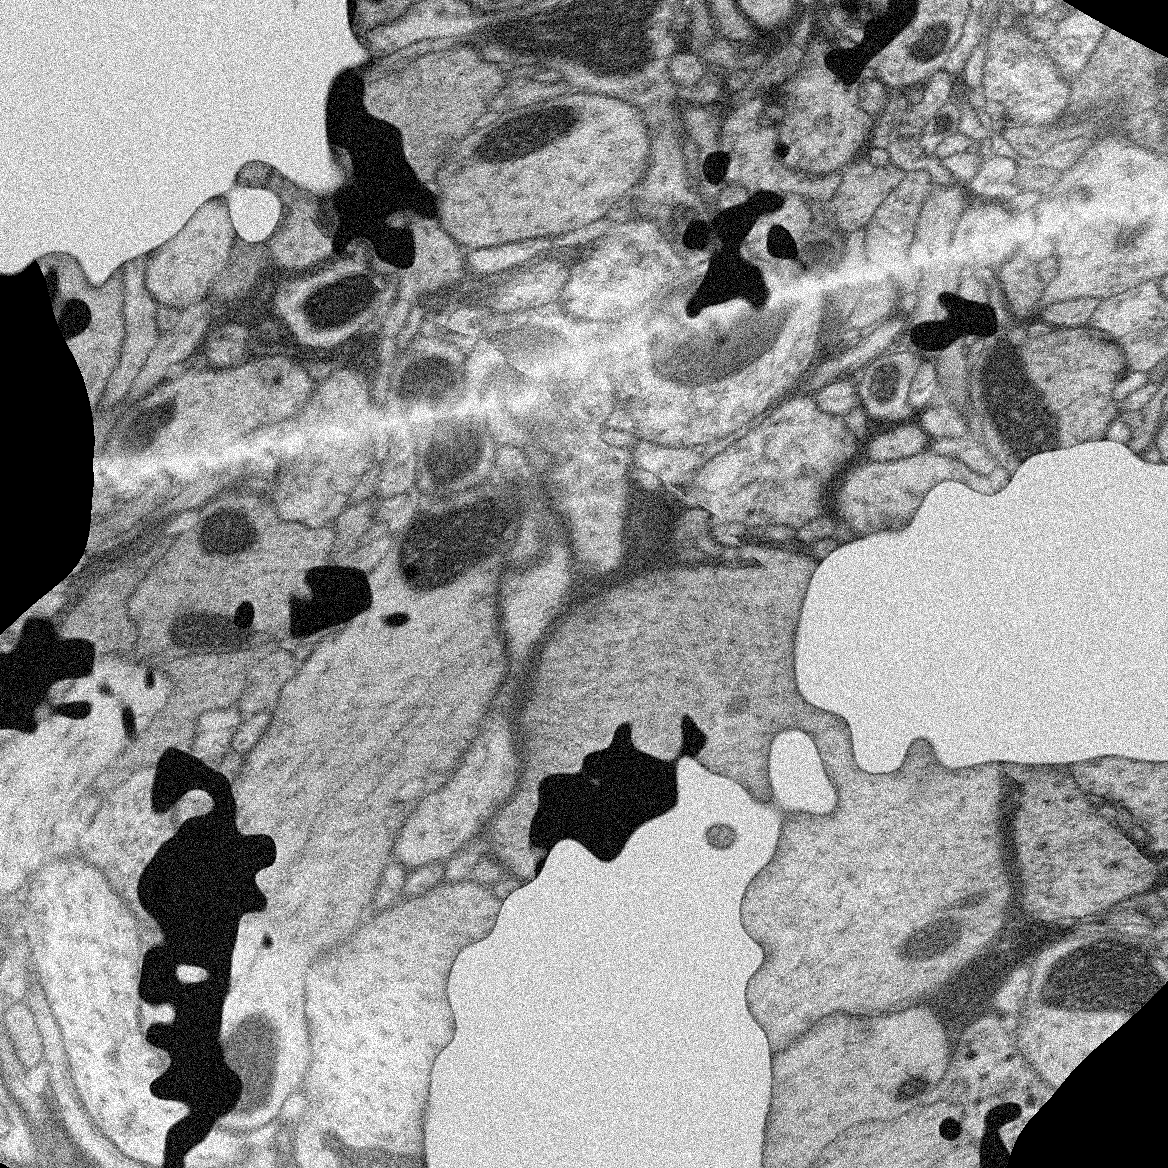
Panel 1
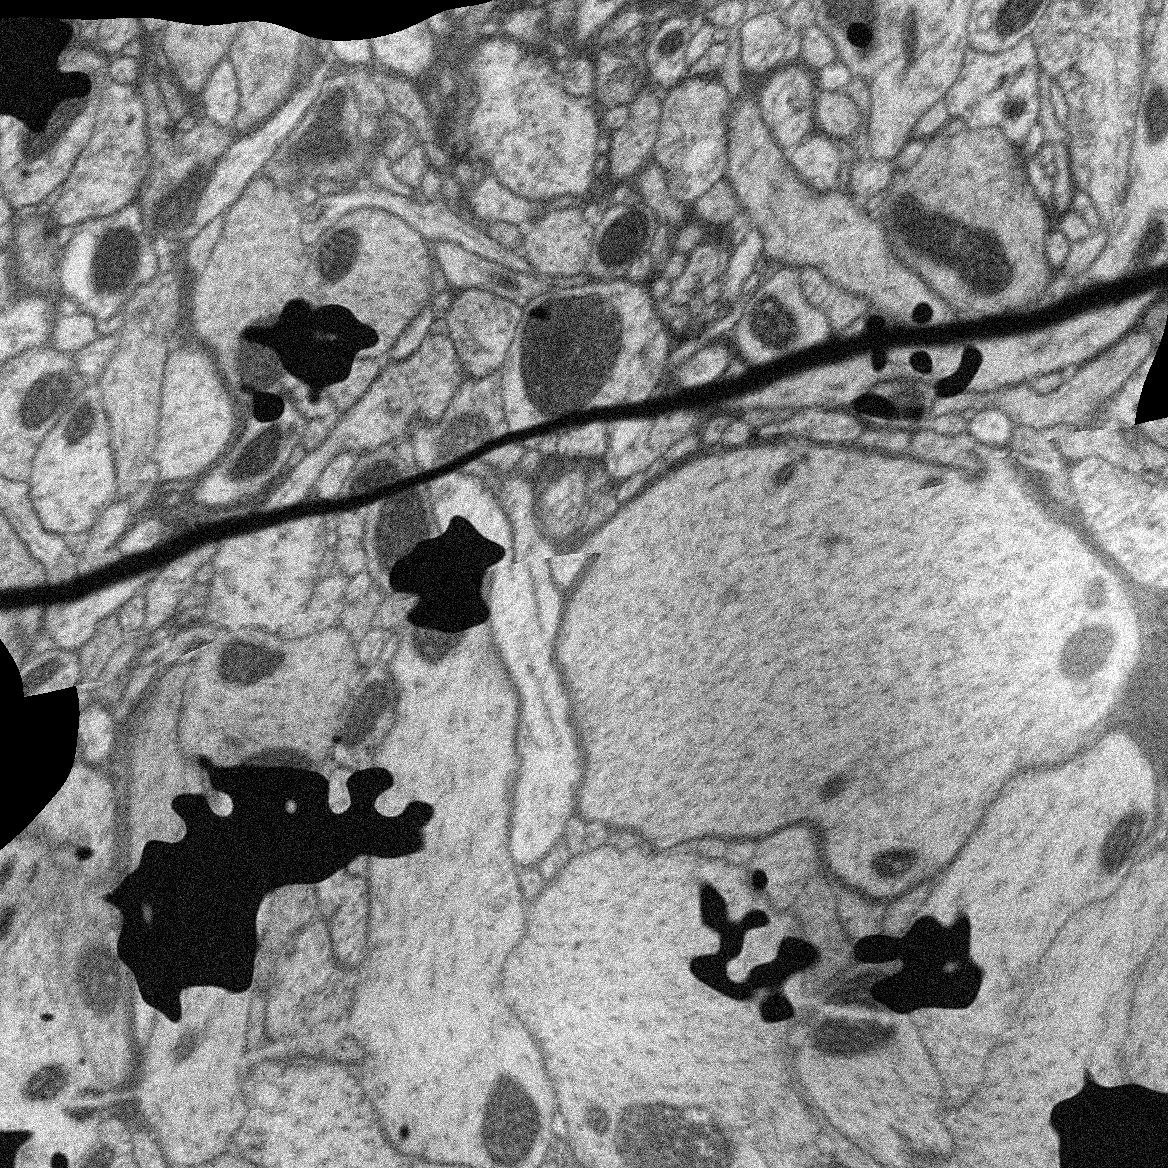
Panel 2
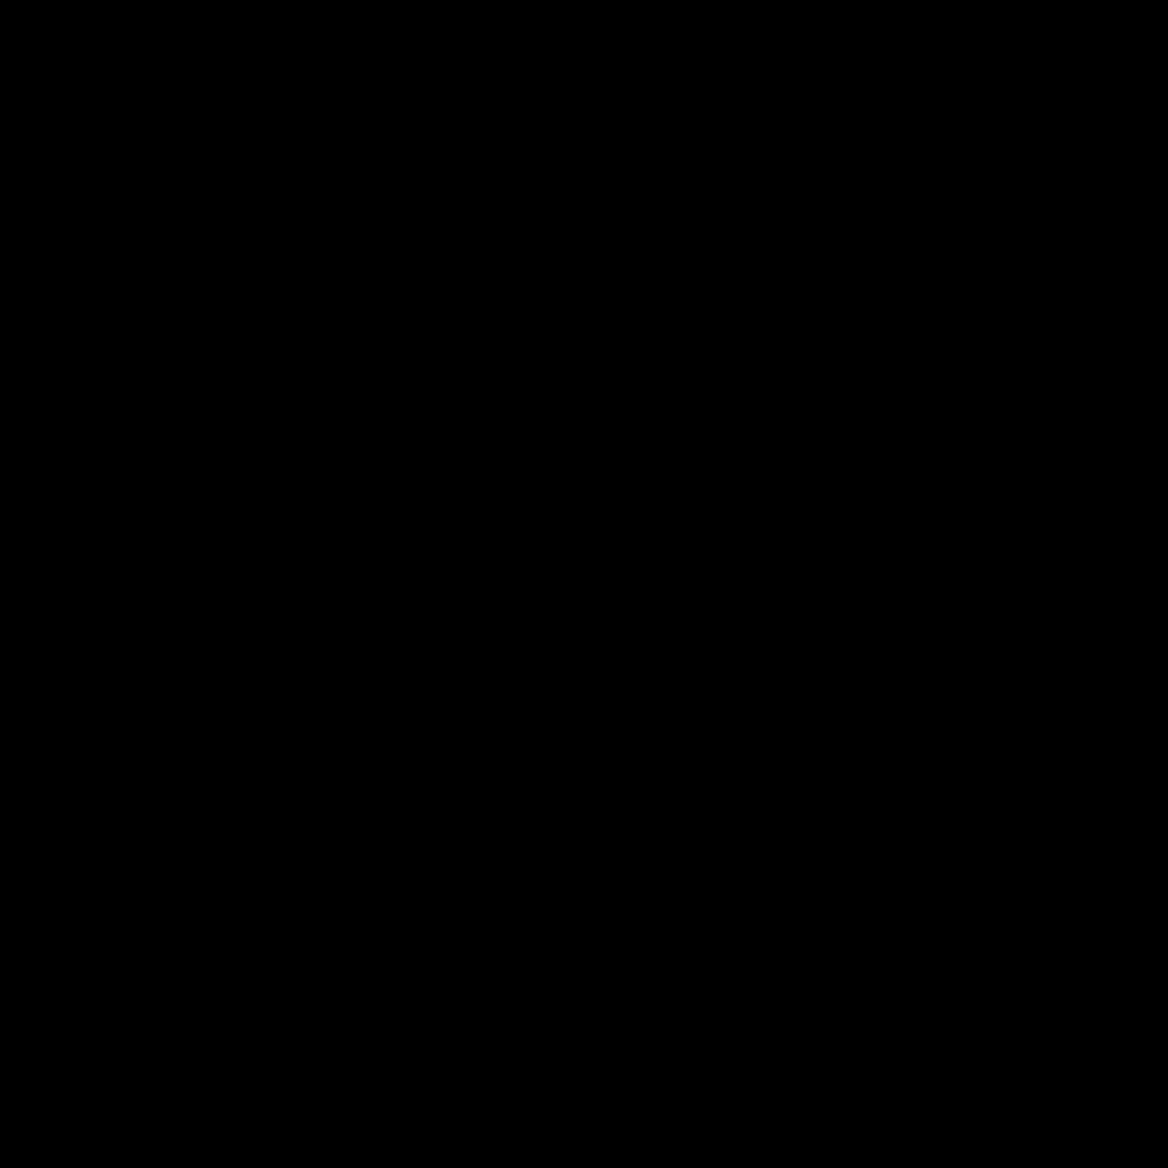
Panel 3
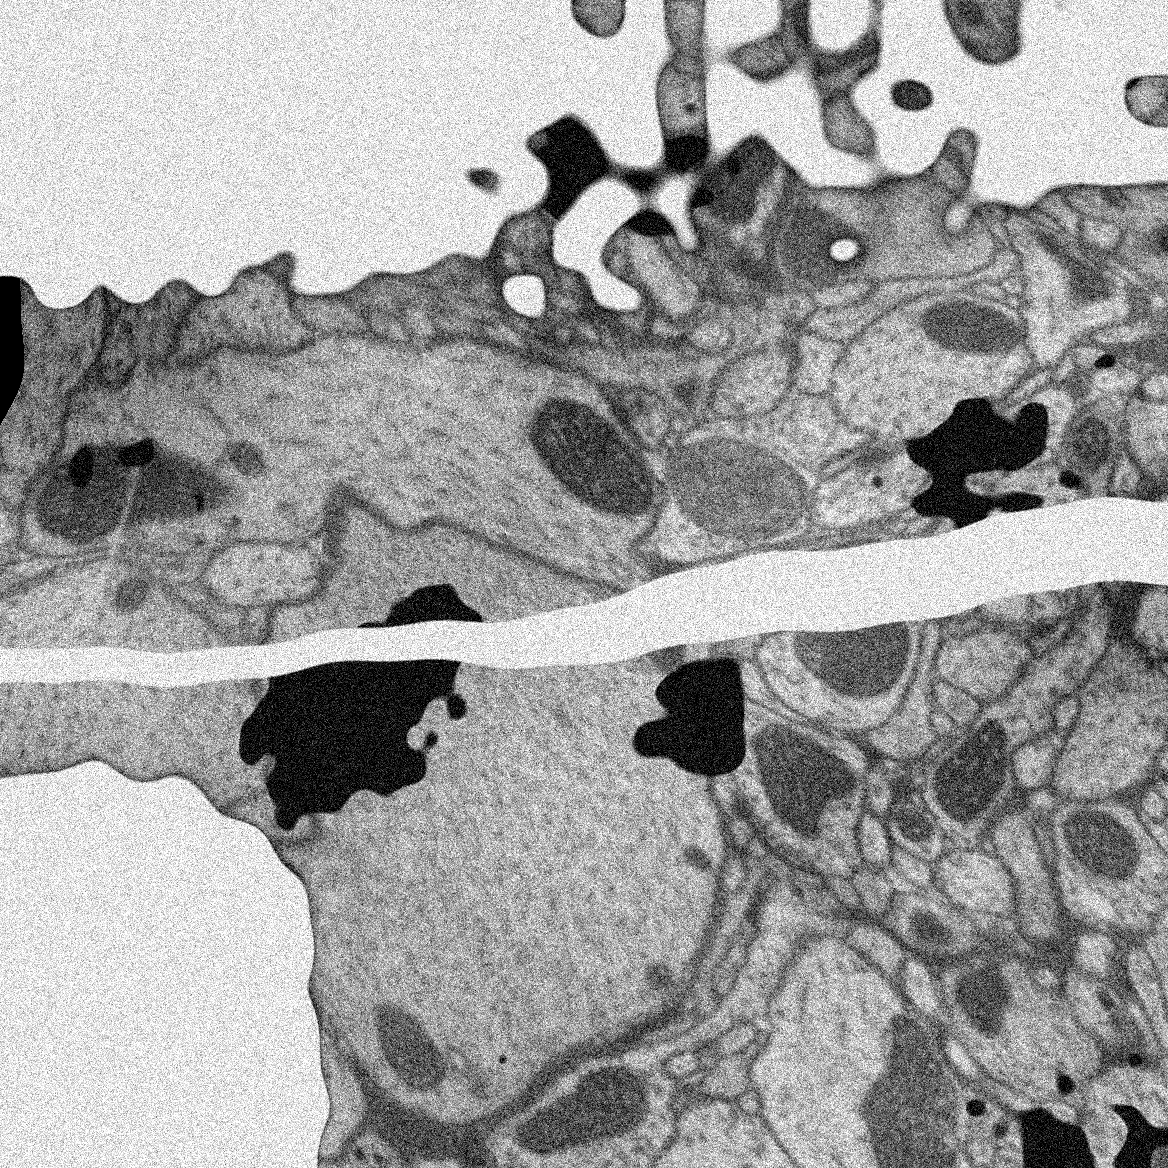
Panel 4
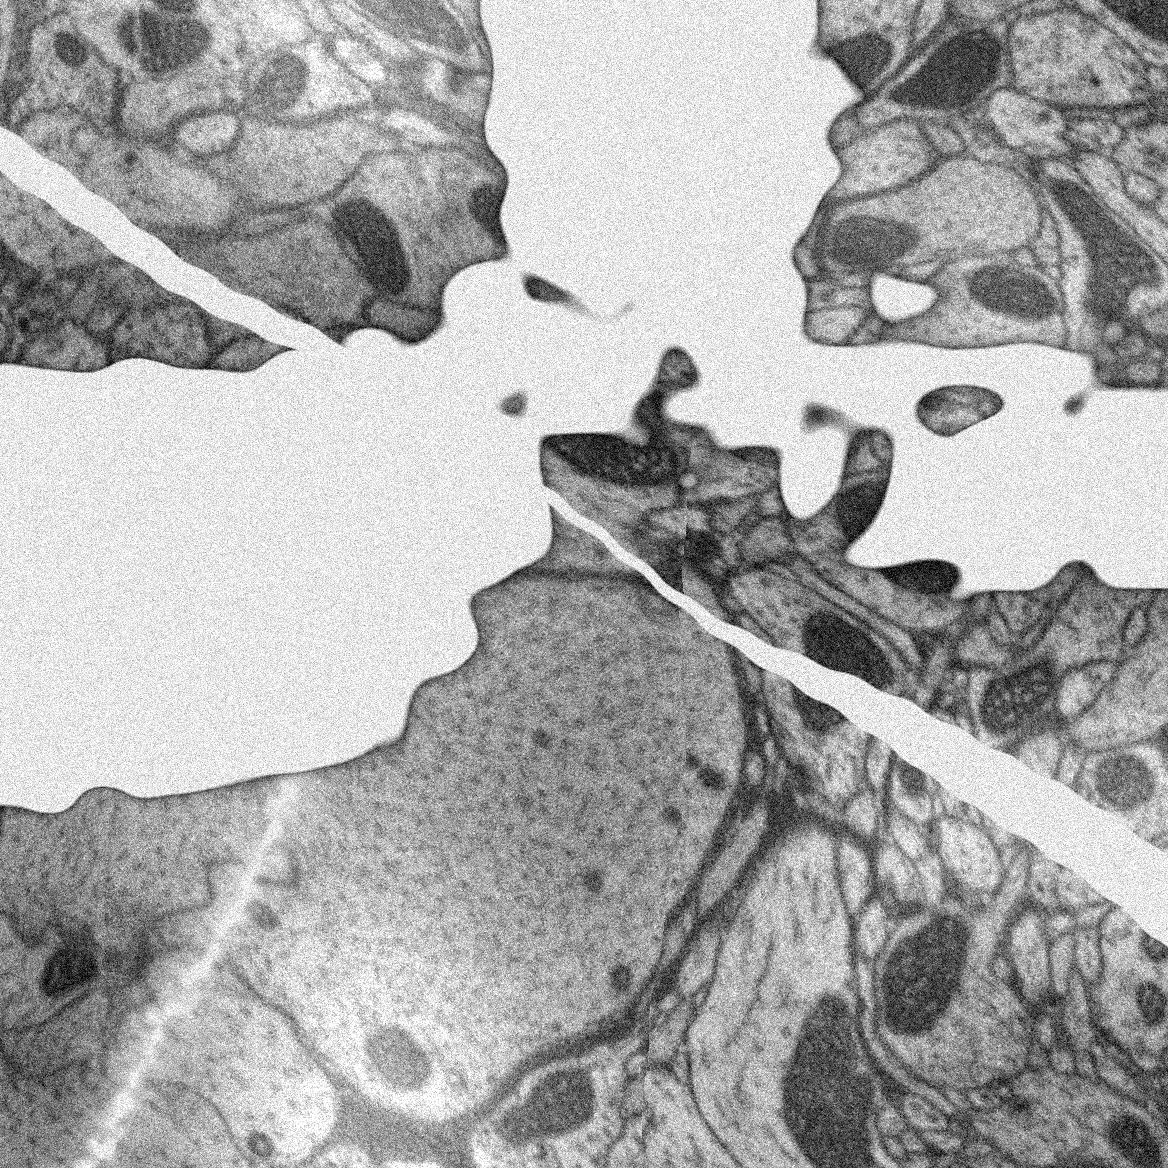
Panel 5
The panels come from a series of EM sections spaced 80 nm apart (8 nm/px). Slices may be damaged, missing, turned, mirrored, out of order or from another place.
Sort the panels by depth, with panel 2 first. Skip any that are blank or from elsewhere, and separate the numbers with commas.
2, 1, 5, 4

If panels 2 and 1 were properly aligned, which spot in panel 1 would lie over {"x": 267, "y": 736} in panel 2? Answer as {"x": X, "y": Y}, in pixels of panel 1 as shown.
{"x": 226, "y": 604}

